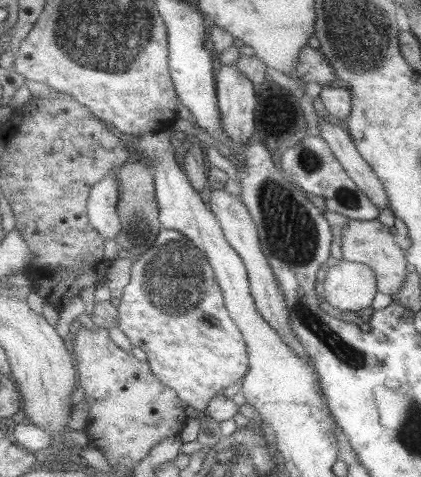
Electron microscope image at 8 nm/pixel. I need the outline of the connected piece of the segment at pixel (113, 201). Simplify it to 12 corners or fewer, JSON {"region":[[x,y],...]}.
{"region":[[114,171],[93,187],[91,223],[105,240],[122,231],[120,180]]}

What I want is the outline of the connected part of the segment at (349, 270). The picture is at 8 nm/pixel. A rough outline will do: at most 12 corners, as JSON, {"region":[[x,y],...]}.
{"region":[[359,262],[325,269],[322,299],[359,312],[380,291],[375,271]]}

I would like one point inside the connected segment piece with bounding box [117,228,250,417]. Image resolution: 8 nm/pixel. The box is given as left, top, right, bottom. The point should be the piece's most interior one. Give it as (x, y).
(173, 309)

